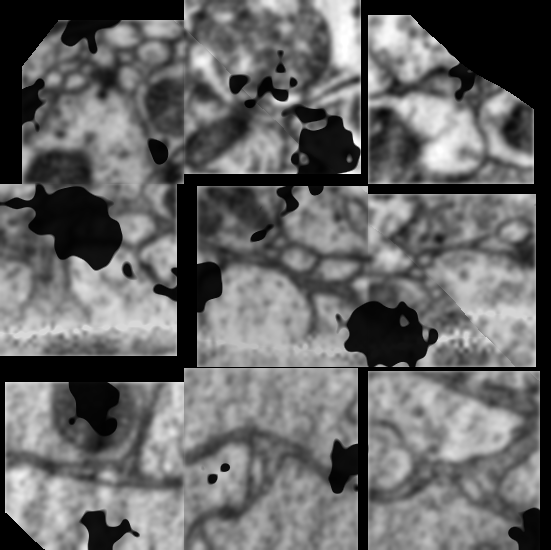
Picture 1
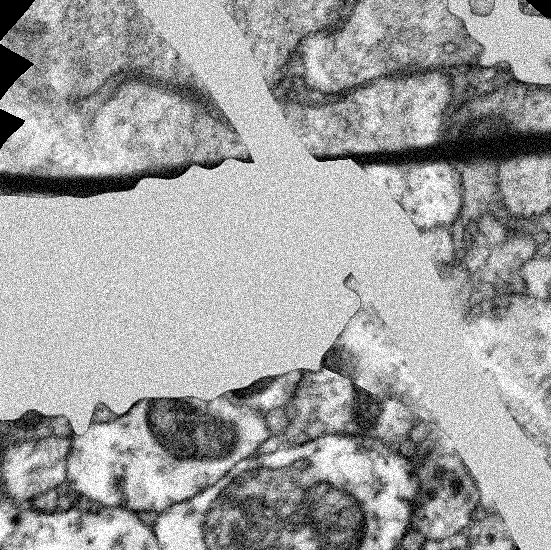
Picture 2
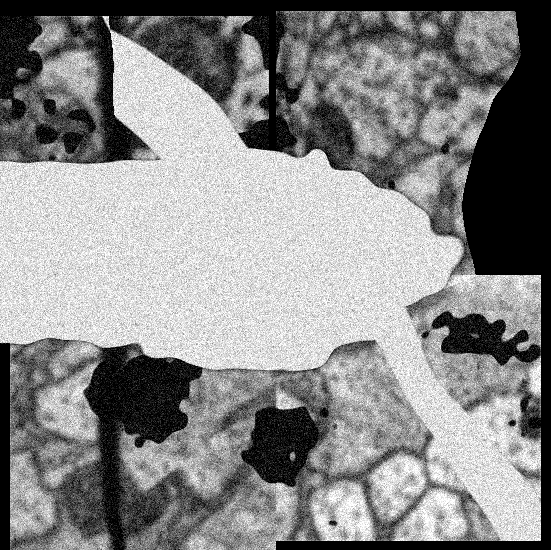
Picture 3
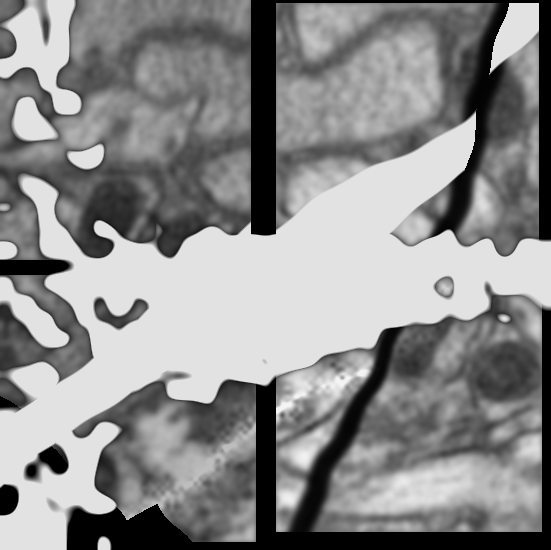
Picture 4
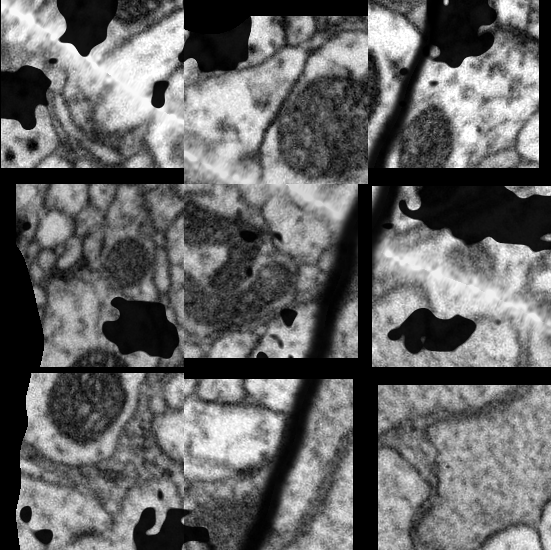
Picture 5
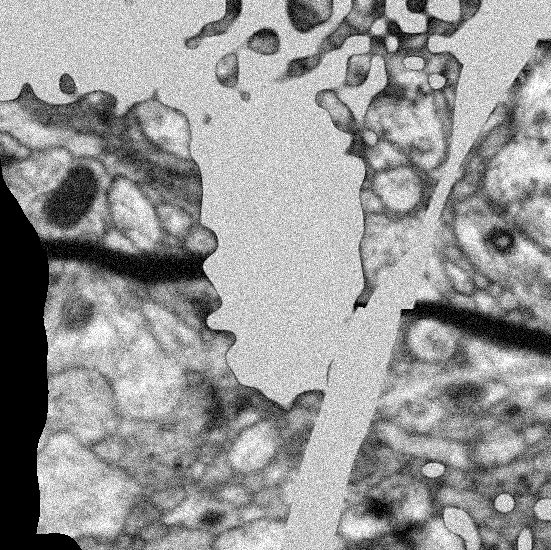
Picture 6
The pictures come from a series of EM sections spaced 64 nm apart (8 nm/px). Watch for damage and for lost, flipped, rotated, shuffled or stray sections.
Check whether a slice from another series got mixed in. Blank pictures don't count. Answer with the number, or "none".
6

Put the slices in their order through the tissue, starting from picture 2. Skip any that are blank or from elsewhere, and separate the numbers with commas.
2, 1, 4, 3, 5

